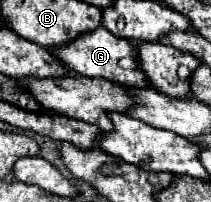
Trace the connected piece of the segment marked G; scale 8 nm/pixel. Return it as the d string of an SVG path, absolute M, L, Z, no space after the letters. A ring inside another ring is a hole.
M99 26L97 30L89 32L89 34L81 34L77 36L73 42L67 42L65 46L57 46L57 48L51 48L51 54L55 58L61 58L61 62L81 74L81 76L89 76L89 78L105 78L109 82L115 82L115 84L123 84L123 86L147 86L147 78L143 74L143 70L139 68L139 62L137 62L137 52L135 52L135 46L131 40L125 40L125 38L117 38L113 34L109 34L109 30L105 30L103 26Z

